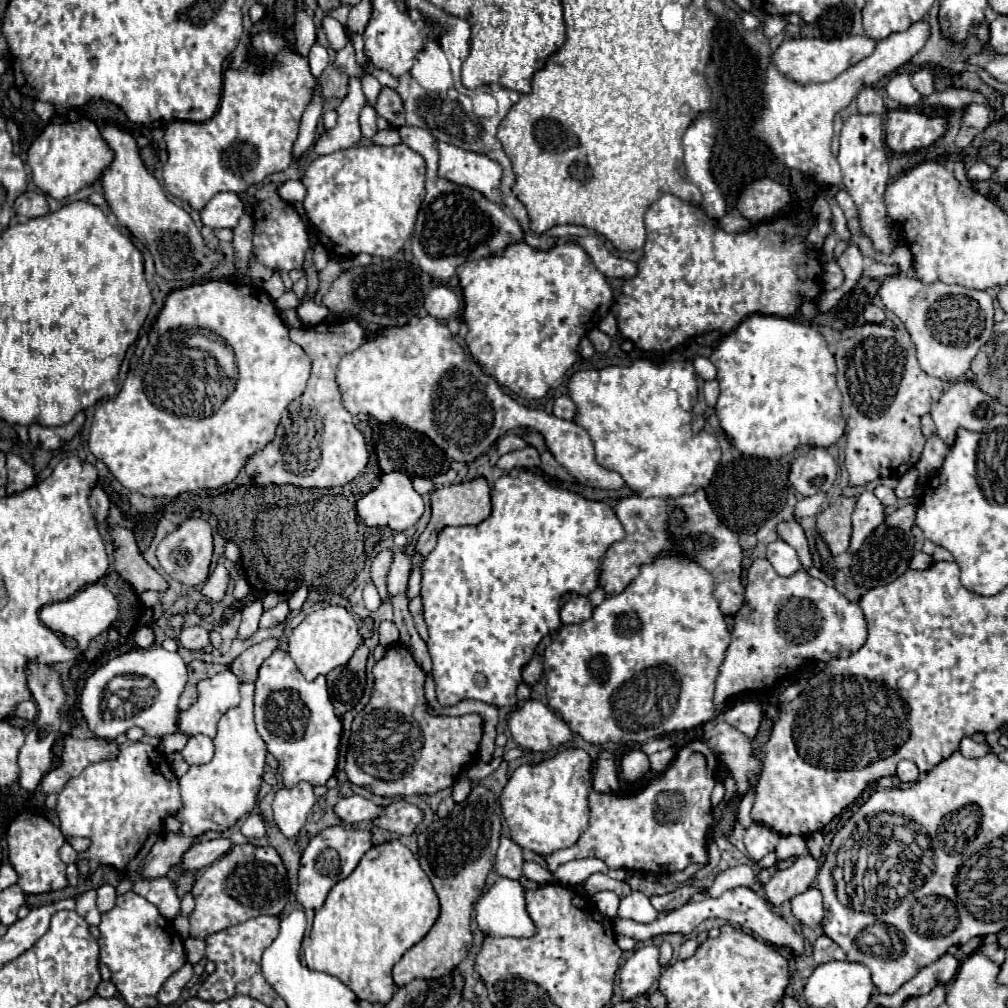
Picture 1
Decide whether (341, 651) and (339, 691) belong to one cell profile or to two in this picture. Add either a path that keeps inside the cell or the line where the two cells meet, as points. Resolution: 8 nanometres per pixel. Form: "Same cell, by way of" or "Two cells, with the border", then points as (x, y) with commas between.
Two cells, with the border (325, 675), (328, 675), (336, 668), (347, 666), (354, 652), (364, 643)

